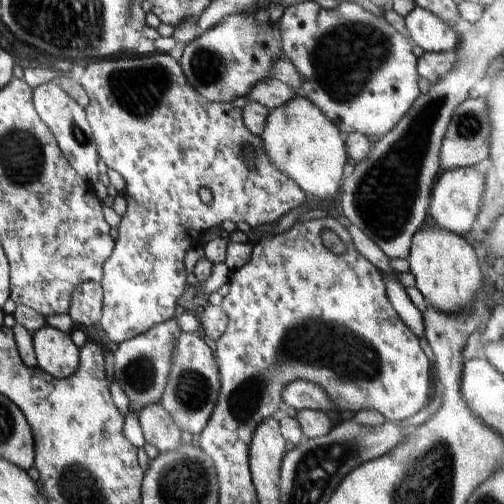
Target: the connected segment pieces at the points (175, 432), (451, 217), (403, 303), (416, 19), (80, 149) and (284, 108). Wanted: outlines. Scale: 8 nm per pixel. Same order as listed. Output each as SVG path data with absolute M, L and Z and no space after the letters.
M160 402L141 408L138 418L145 439L160 453L176 450L183 443L182 430Z
M474 167L443 170L433 186L427 208L428 214L434 218L436 226L457 235L467 236L470 230L477 226L477 214L484 186L485 180Z
M381 273L381 275L383 276L388 300L392 303L398 316L404 321L404 324L406 324L420 340L425 335L425 328L419 308L415 304L412 304L404 287L396 278L388 277L383 273Z
M414 7L405 16L405 26L413 46L420 46L424 53L456 51L459 46L460 35L455 28L436 13L422 7Z
M50 81L33 88L33 105L46 123L50 133L54 135L64 158L74 167L74 170L90 184L98 181L98 161L101 159L97 153L93 130L89 125L87 114L65 90L62 90L56 81Z
M296 96L286 104L270 109L260 138L272 164L287 174L304 193L329 201L338 196L344 164L351 162L345 139L339 128L310 99Z

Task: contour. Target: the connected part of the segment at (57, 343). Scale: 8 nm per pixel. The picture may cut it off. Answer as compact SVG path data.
M47 324L32 336L40 368L57 379L65 379L74 374L79 365L79 348L72 342L70 333Z

